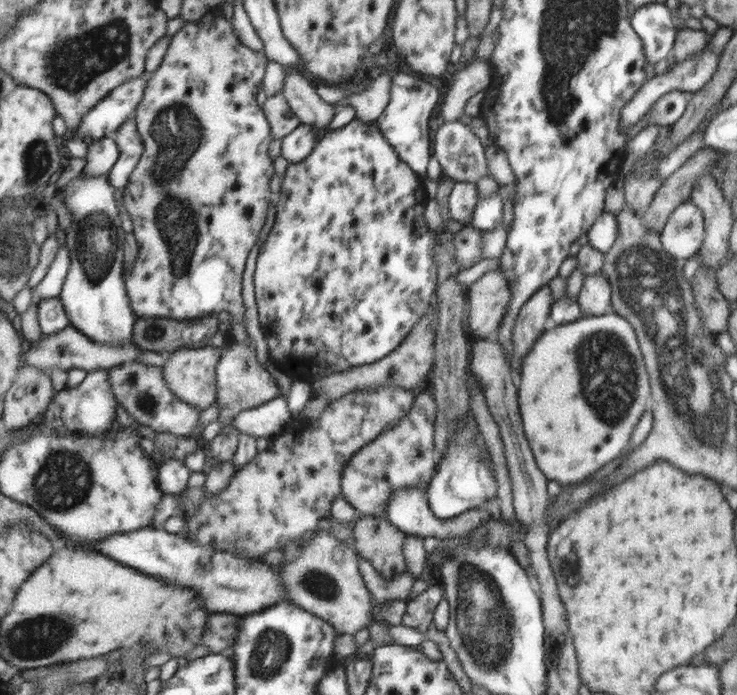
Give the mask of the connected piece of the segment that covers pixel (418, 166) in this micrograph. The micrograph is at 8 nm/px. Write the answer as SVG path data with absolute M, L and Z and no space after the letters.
M398 73L390 79L389 98L383 112L376 118L377 125L384 138L392 145L399 157L408 163L414 171L423 175L429 158L429 128L427 120L437 104L437 88L417 80L413 76Z

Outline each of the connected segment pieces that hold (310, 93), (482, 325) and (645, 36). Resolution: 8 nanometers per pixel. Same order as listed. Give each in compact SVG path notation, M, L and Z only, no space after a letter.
M283 68L284 78L281 94L299 124L311 125L322 134L328 130L336 110L317 93L315 85L307 81L295 68Z
M497 269L486 271L467 287L466 293L469 302L467 326L471 336L486 338L494 335L511 299L503 272Z
M650 3L633 12L633 30L641 37L644 54L651 65L671 54L676 28L671 23L671 14L663 3Z

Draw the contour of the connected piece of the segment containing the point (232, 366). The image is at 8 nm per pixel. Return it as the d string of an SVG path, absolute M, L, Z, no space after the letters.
M234 341L222 347L221 358L215 365L217 393L214 404L218 405L216 420L223 427L231 427L233 418L240 411L264 404L281 396L280 388L270 374L257 362L255 349L251 344Z

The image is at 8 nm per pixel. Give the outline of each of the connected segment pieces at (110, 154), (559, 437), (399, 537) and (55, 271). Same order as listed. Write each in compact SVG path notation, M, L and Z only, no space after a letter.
M111 134L95 140L89 147L86 165L83 168L83 176L108 174L119 154L120 151L117 150L117 144Z
M605 312L599 316L583 316L560 325L553 325L546 328L543 334L537 337L535 344L525 354L524 360L521 360L521 372L515 380L516 394L519 404L520 420L523 424L523 432L527 438L528 447L531 448L532 454L535 456L536 467L544 474L545 479L550 481L551 487L561 487L561 484L569 484L569 482L581 482L593 477L593 472L599 470L603 464L611 462L613 458L619 456L619 452L625 448L629 434L633 430L633 426L637 424L639 416L643 414L645 408L645 400L649 398L649 384L647 384L647 374L643 368L643 360L635 342L635 334L629 326L628 319L624 319L615 312Z
M359 516L352 526L351 542L383 580L393 580L406 570L402 552L406 536L385 518Z
M65 242L63 247L60 247L47 276L41 280L39 286L32 288L35 302L39 303L43 299L61 296L70 266L71 257Z

